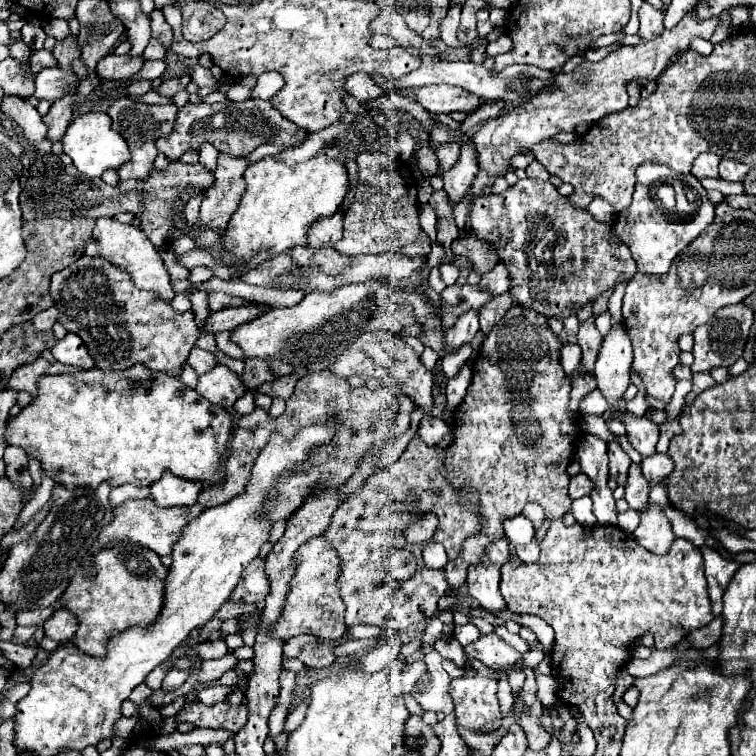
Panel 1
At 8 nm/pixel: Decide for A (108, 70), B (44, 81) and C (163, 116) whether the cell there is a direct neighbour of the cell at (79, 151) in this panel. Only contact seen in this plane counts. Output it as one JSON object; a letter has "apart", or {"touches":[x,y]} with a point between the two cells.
{"A":"apart","B":"apart","C":{"touches":[115,130]}}

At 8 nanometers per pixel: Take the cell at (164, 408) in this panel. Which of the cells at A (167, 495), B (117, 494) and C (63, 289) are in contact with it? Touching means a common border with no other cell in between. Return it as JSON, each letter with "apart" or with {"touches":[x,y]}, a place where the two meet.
{"A":{"touches":[176,476]},"B":{"touches":[131,484]},"C":{"touches":[141,365]}}

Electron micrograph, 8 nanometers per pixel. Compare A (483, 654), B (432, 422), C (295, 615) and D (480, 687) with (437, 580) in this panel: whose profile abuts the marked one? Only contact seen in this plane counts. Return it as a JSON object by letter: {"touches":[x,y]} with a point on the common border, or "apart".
{"A":"apart","B":{"touches":[424,442]},"C":{"touches":[337,578]},"D":"apart"}

